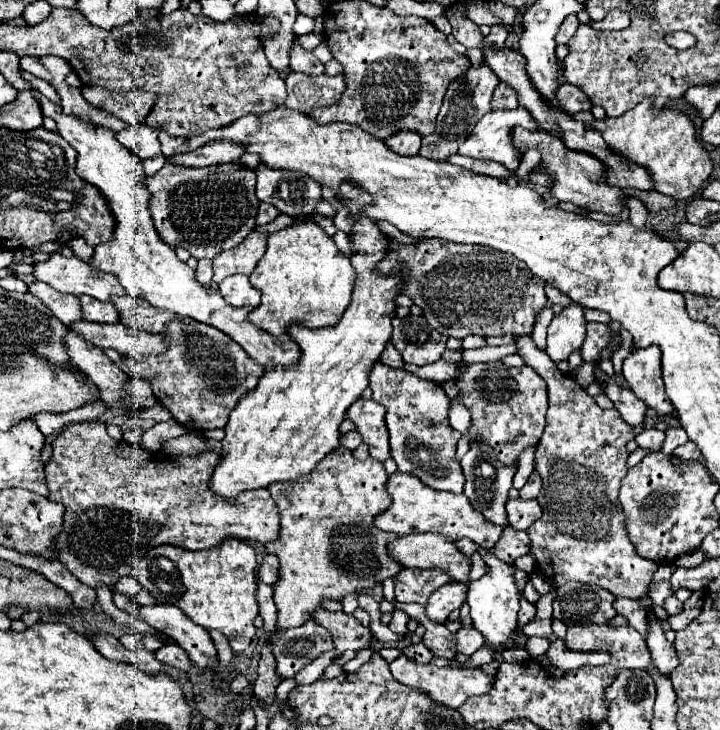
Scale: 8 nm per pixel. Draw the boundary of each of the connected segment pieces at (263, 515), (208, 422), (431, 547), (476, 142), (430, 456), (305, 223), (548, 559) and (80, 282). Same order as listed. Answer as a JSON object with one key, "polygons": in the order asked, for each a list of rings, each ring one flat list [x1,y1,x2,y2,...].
{"polygons":[[[84,421,84,423,72,423,72,425,66,425,62,429,62,433,56,437,56,441,52,443,52,449,54,449,54,455,52,455,51,461,46,464,46,479,48,479,48,489,50,489,50,497,52,501,56,503,62,503,66,507,66,513,64,513,64,523,62,523,62,531,56,535,54,543,56,543,56,555,58,555,58,561,84,585,92,587,92,589,98,589,100,585,106,585,106,587,114,587,116,581,124,575,130,575,134,563,146,555,146,551,150,551,152,547,158,547,158,545,176,545,176,547,184,547,184,549,190,549,190,551,200,551,200,549,214,549,218,547,228,535,230,537,236,537,236,539,246,539,246,541,256,541,256,543,268,543,268,541,274,541,278,537,278,531,280,531,280,519,278,519,278,507,276,503,272,501,270,497,270,491,268,489,258,489,258,491,244,491,242,495,238,495,236,499,222,499,220,495,214,495,210,491,210,477,214,473,214,467,220,463,220,455,214,453,214,451,208,451,206,455,198,455,198,457,172,457,172,455,162,455,162,453,154,453,154,451,146,451,144,449,144,455,142,455,142,447,136,447,136,445,130,445,130,443,120,443,120,441,114,441,108,433,106,433,106,425,100,423,100,421]],[[190,319,182,323,170,323,166,327,168,351,146,359,124,357,134,377,142,377,152,383,156,399,172,413,172,417,186,429,216,429,228,423,230,411,236,407,242,395,246,395,258,379,264,375,264,367,254,363,246,351,226,337,226,333]],[[438,533,400,535,390,543,390,555,404,567,442,569,454,581,468,581,472,567,470,557,466,557,452,539]],[[516,107,512,111,490,111,476,123,474,133,466,139,466,143,462,143,458,153,468,155,472,159,498,161,498,163,502,163,502,165,506,165,510,169,518,169,522,153,512,143,512,129,514,127,526,127,528,131,540,131,540,125,534,121,534,117,524,107]],[[376,363,368,375,372,399,386,407,386,427,390,431,390,453,398,465,398,471,420,477,428,487,438,491,462,493,464,475,456,461,456,443,462,433,448,425,450,401,440,383,422,379,406,369,394,369]],[[296,217,290,227,284,227,282,231,268,235,266,253,250,275,250,283,262,291,262,303,250,313,250,321,258,329,274,337,286,335,286,327,292,323,302,323,310,329,334,325,350,303,354,281,356,281,356,271,350,259,336,247,332,237,326,235,322,227,318,227,310,217]],[[516,335,514,339,520,357,548,385,546,427,538,441,534,463,544,483,536,497,542,507,542,517,528,529,532,539,530,555,536,559,538,571,554,581,554,585,580,581,594,583,620,597,646,597,658,563,636,555,618,501,620,481,628,473,626,443,644,427,630,427,618,411,600,409,572,377,564,377,556,369,548,353,540,351,530,335]],[[54,253,48,261,34,265,34,277,48,283,60,293,90,295,100,301,110,301,112,295,126,295,116,275,102,273,78,257,64,257]]]}

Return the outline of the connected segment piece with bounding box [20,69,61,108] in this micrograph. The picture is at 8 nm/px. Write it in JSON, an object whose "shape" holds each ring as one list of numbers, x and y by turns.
{"shape":[[21,69,20,70,22,77,30,82,35,88,37,88,44,96,46,96,50,101,55,103,58,107,61,108,60,98,56,93,55,89,46,81,33,76,31,73]]}

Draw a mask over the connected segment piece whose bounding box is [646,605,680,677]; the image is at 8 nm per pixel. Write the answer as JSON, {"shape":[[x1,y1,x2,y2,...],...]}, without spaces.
{"shape":[[648,605,648,635,646,635,646,643,648,643,648,651,652,655,652,663,654,669,662,675,662,677,670,677,672,671,678,667,678,655,674,651,674,645,666,641,664,637,664,629,660,627,658,619,654,619,652,613,652,605]]}

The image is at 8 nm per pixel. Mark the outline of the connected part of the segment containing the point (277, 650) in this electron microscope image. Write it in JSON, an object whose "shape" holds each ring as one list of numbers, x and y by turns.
{"shape":[[314,621,288,631,276,631,270,637,270,649,276,659,278,677,290,679,318,655,332,649,332,635]]}

